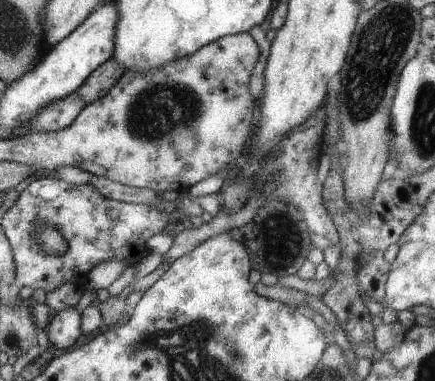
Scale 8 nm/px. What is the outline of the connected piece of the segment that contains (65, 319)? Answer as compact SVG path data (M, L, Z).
M64 308L57 312L47 326L49 342L60 350L68 350L82 334L81 313L78 308Z

